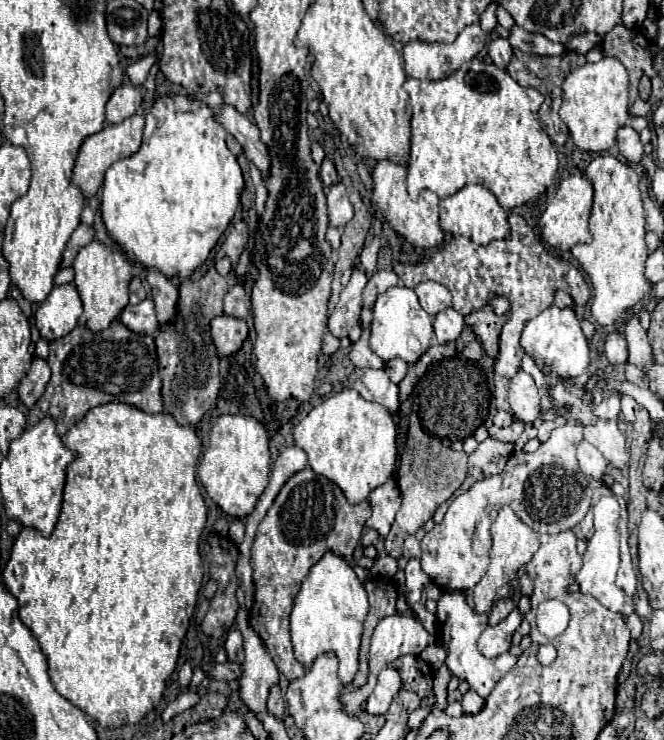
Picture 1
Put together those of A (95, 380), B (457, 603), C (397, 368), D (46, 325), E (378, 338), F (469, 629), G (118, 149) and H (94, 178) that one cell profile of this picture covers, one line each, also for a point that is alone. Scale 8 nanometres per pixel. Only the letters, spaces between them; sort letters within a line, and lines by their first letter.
A
B F
C
D
E
G H

